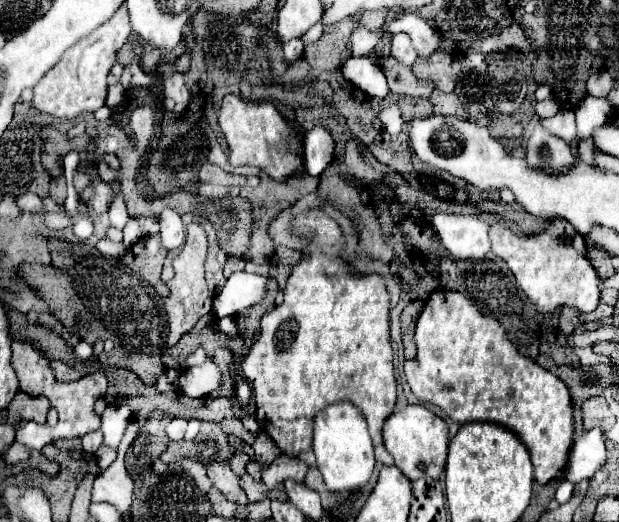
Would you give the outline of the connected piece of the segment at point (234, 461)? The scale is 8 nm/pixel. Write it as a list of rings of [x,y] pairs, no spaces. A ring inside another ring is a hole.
[[[234,452],[234,456],[230,458],[230,466],[232,466],[232,470],[234,470],[238,476],[242,476],[242,474],[246,472],[248,460],[250,460],[248,454],[244,454],[244,452]]]

